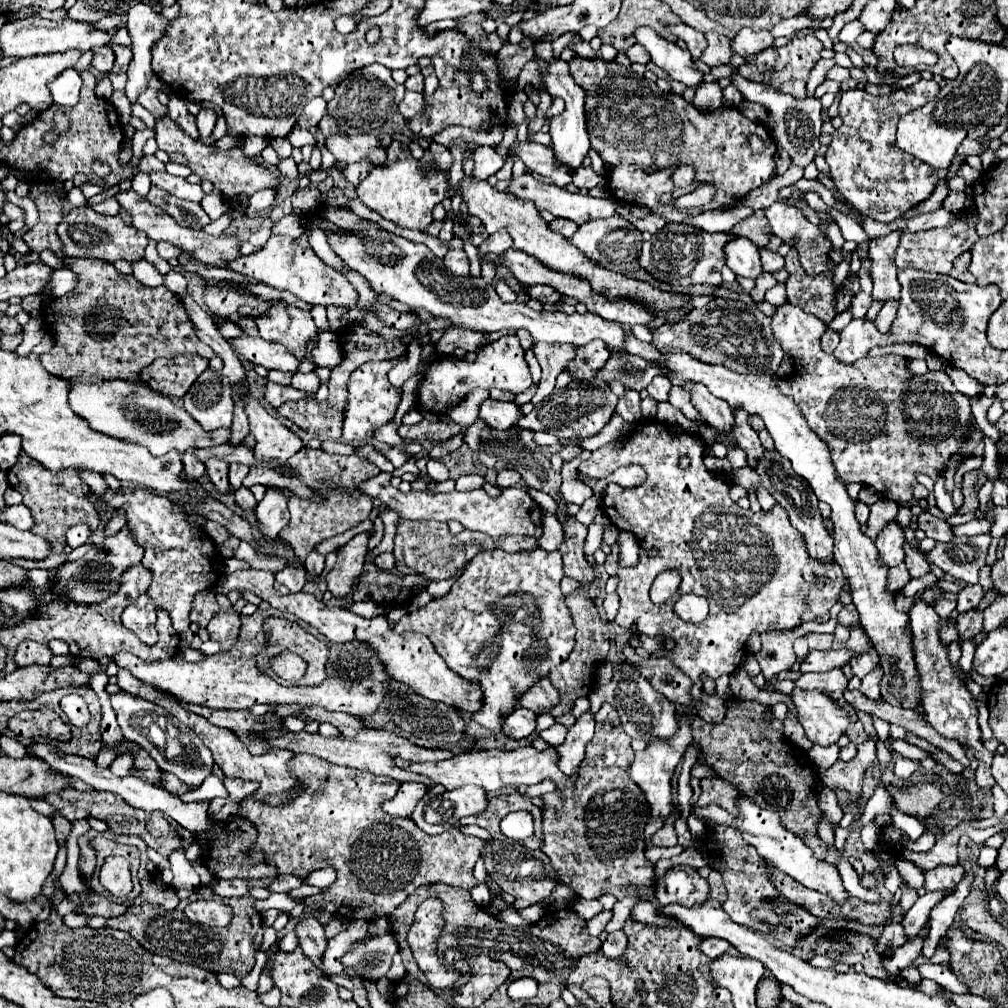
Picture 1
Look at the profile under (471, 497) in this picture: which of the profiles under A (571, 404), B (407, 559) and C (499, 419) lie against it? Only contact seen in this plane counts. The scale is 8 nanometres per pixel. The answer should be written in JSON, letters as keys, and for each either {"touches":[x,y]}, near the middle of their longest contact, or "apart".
{"A":"apart","B":{"touches":[500,537]},"C":"apart"}

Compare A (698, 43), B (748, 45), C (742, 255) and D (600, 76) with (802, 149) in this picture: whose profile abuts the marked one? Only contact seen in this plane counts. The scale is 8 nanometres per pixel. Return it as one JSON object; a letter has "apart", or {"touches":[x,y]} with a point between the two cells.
{"A":"apart","B":"apart","C":"apart","D":{"touches":[771,137]}}

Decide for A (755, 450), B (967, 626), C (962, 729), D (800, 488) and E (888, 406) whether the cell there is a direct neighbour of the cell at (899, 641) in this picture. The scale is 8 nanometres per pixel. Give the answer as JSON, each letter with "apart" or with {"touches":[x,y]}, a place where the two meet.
{"A":{"touches":[744,411]},"B":"apart","C":{"touches":[915,661]},"D":{"touches":[797,473]},"E":{"touches":[812,431]}}

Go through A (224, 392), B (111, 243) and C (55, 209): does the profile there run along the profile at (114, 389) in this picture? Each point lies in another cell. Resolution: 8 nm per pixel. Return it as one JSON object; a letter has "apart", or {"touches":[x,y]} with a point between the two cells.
{"A":{"touches":[198,422]},"B":"apart","C":{"touches":[104,381]}}

